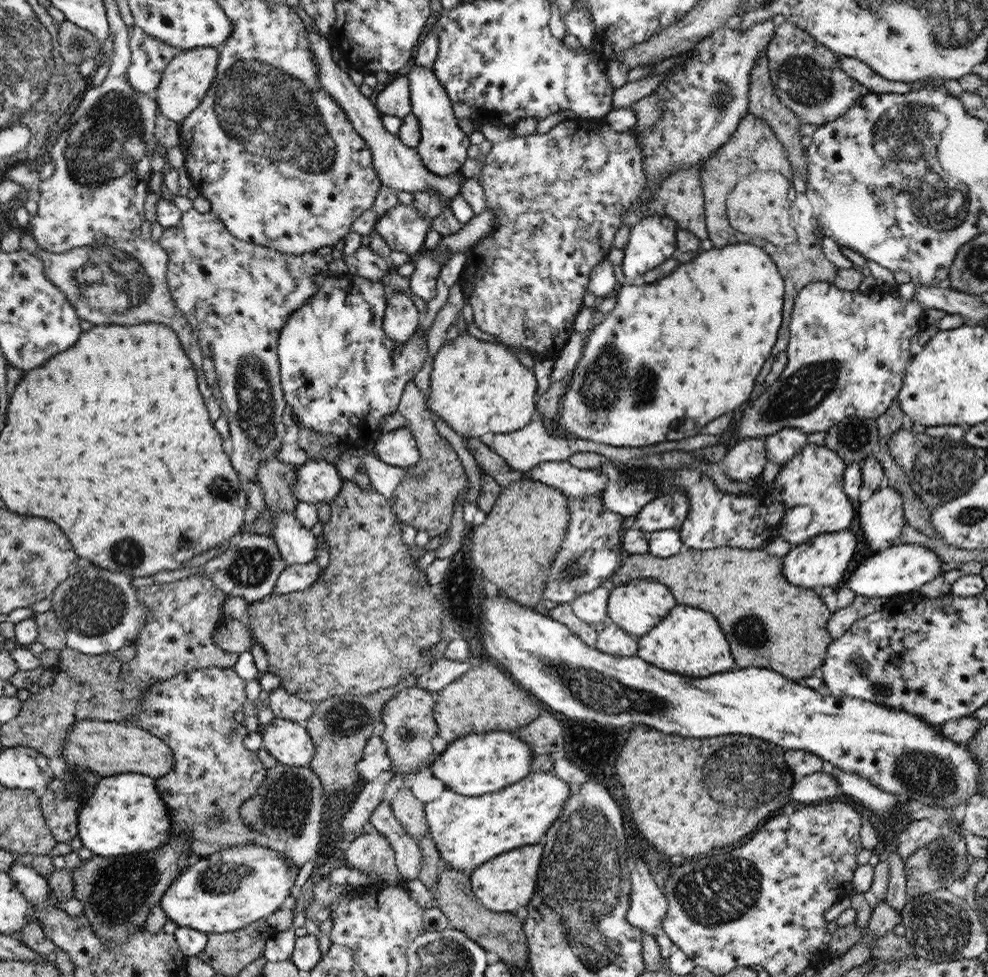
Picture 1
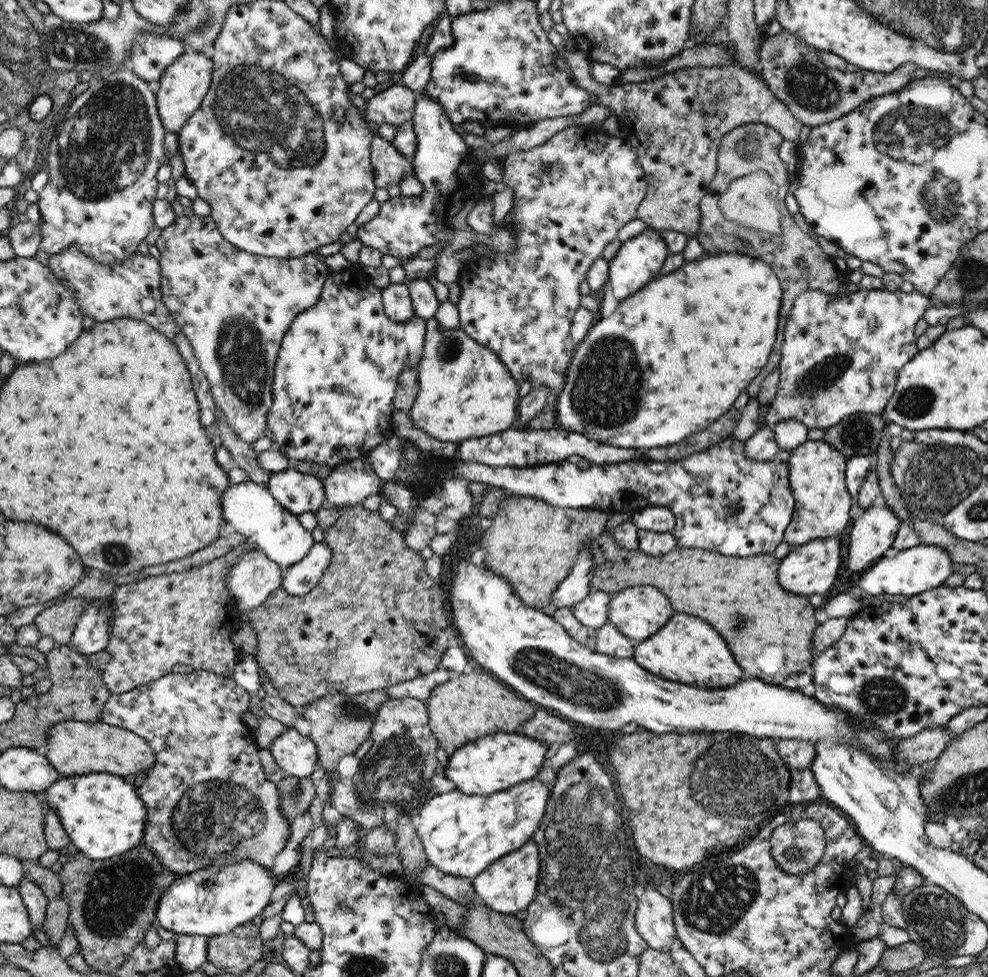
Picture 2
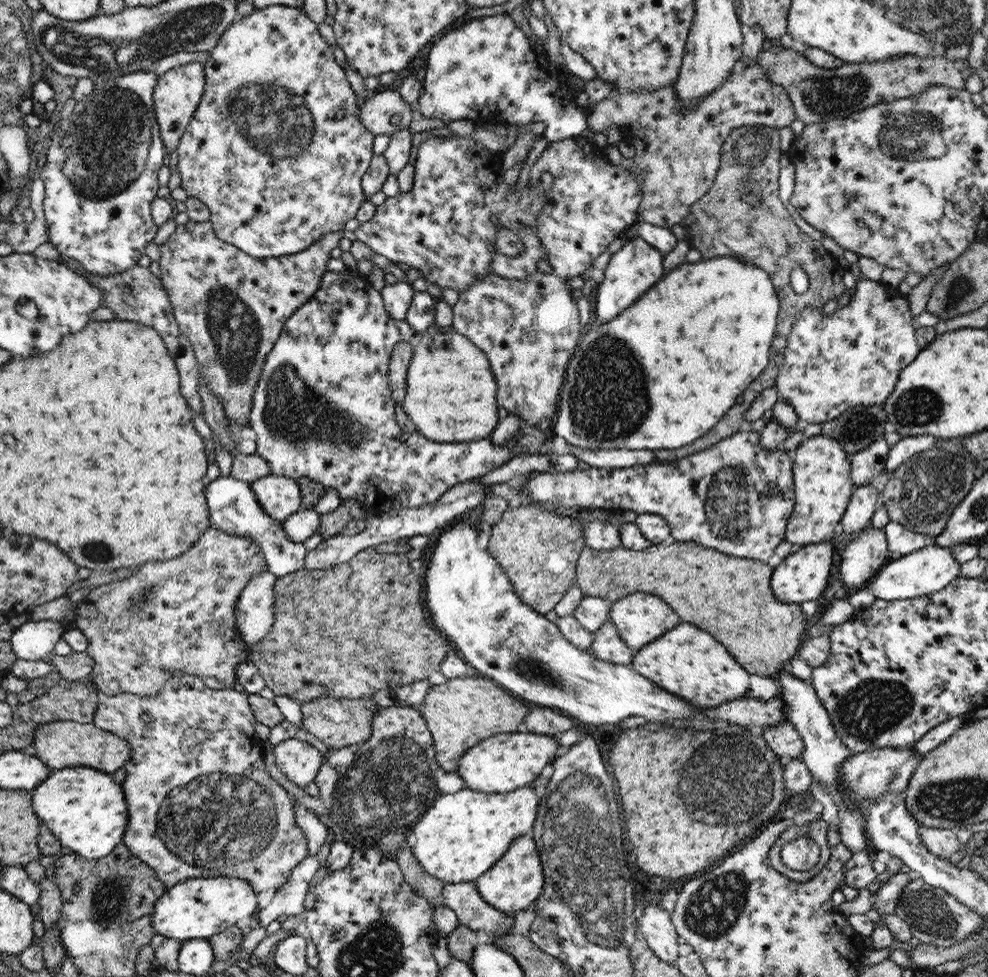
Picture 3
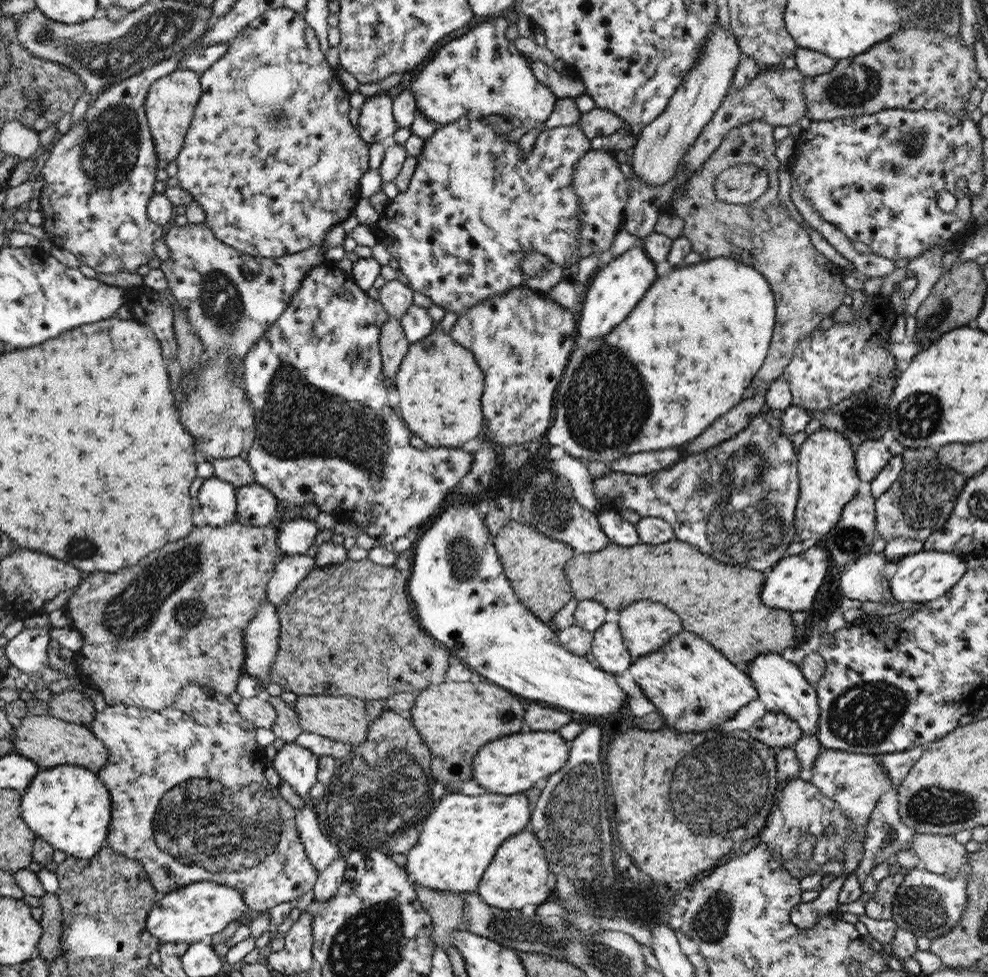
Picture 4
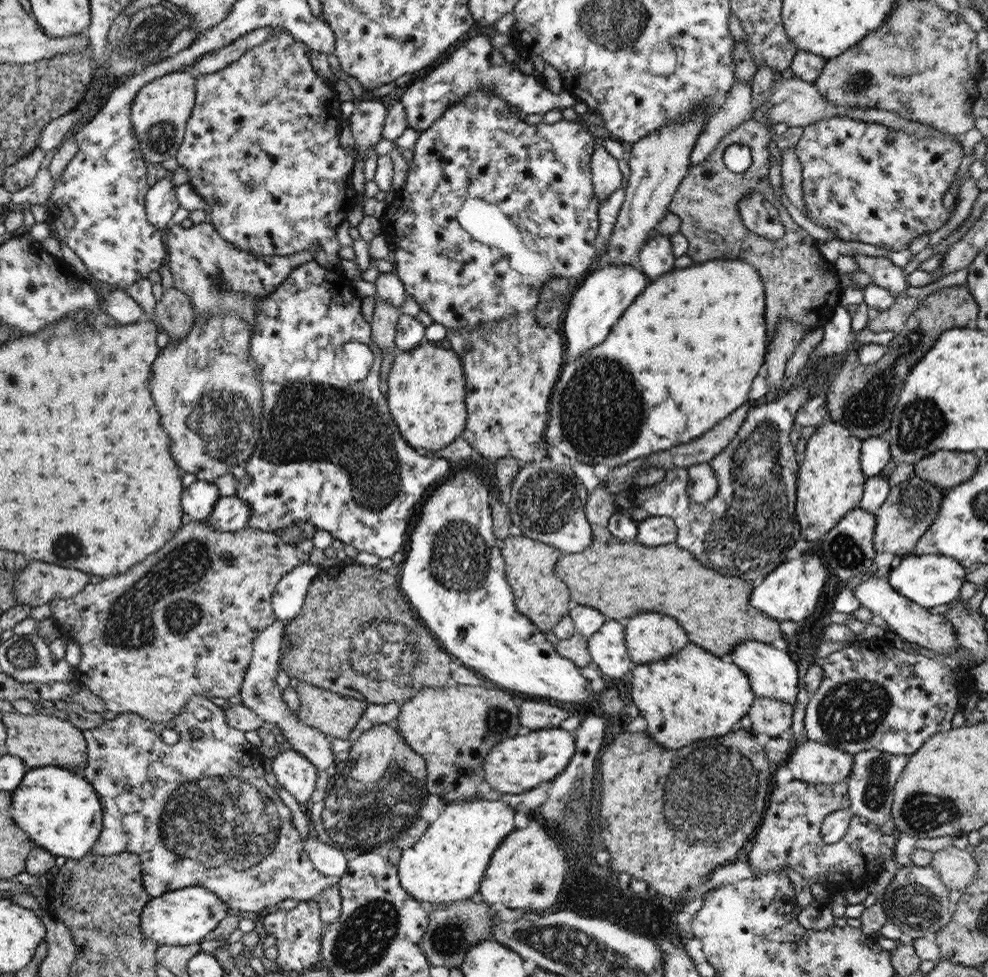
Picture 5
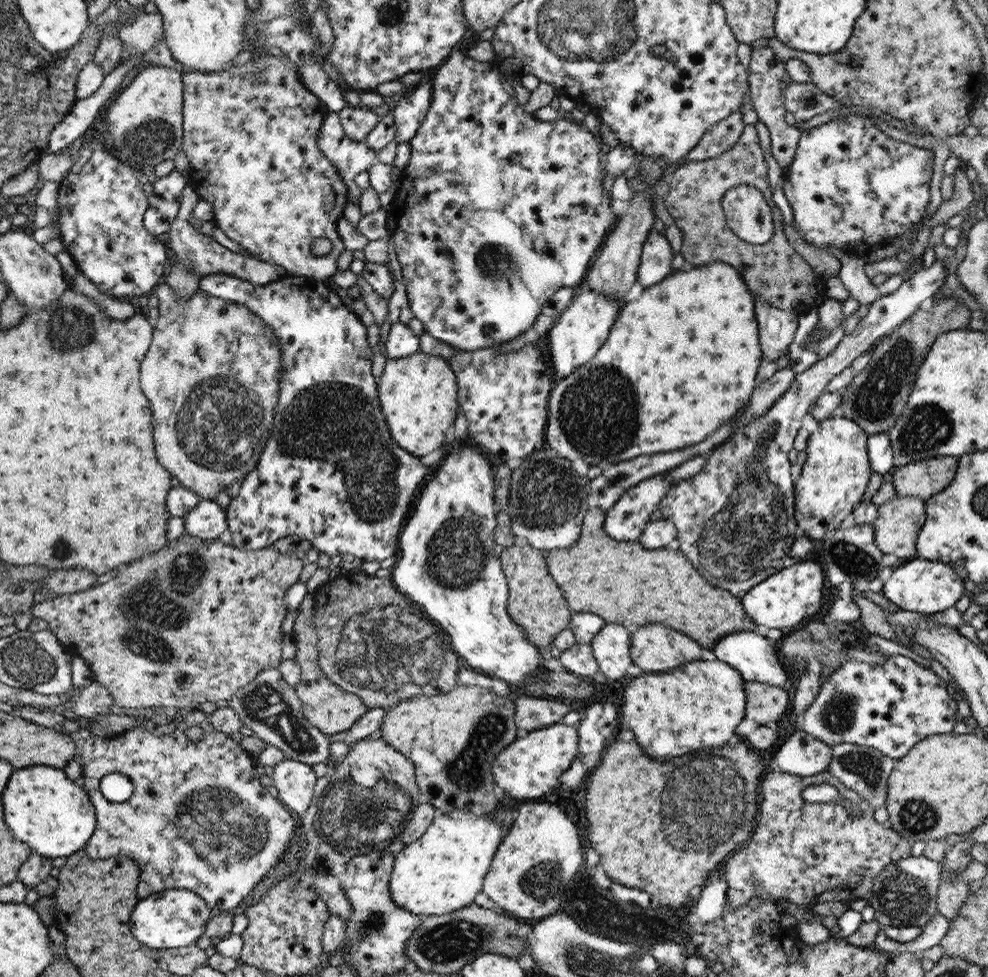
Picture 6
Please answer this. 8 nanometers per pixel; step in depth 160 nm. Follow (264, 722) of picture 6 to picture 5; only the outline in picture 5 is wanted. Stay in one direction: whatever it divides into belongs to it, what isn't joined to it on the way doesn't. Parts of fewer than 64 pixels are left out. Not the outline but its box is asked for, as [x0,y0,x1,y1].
[239,618,336,772]

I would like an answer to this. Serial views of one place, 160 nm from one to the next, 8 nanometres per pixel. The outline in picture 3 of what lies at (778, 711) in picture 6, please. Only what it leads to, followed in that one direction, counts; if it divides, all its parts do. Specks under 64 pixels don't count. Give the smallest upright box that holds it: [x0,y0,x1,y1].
[762,721,804,760]

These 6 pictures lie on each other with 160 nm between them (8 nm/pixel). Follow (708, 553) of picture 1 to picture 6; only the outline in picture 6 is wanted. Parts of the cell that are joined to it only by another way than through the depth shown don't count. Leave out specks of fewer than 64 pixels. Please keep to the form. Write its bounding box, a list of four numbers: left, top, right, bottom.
[546,507,757,655]

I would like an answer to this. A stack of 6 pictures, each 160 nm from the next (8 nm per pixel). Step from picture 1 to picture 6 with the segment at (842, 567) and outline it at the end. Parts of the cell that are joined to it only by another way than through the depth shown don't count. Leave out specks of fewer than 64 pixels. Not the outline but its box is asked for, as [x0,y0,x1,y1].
[741,560,824,628]

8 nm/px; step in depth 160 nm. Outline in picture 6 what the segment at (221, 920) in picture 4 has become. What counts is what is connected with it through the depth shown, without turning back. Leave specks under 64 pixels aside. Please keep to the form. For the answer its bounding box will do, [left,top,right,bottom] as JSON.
[130,889,212,949]

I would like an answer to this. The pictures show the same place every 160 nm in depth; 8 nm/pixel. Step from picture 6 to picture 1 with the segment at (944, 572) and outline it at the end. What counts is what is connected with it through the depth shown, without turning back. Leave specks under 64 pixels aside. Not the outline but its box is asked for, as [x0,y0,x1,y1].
[843,544,942,601]

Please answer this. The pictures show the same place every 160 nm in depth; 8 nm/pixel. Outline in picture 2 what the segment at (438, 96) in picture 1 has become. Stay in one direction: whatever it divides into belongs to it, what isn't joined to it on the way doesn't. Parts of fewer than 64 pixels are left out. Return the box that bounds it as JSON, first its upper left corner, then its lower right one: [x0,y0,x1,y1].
[357,90,483,261]

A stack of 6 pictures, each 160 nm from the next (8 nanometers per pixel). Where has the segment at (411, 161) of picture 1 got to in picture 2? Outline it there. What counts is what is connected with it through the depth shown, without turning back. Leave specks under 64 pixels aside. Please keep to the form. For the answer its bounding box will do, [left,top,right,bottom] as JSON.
[352,95,414,188]

